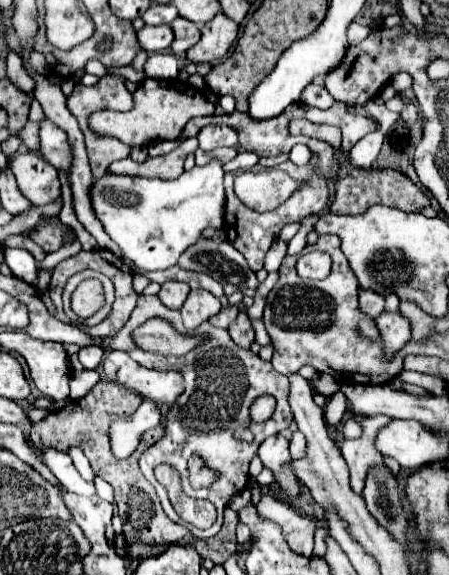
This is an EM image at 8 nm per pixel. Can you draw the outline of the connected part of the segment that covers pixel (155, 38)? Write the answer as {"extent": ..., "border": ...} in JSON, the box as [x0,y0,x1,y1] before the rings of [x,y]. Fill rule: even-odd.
{"extent":[138,25,174,53],"border":[[[146,25],[144,29],[138,31],[138,41],[140,41],[140,47],[146,49],[148,53],[158,53],[158,51],[170,49],[174,41],[174,33],[170,25],[158,25],[158,27]]]}

